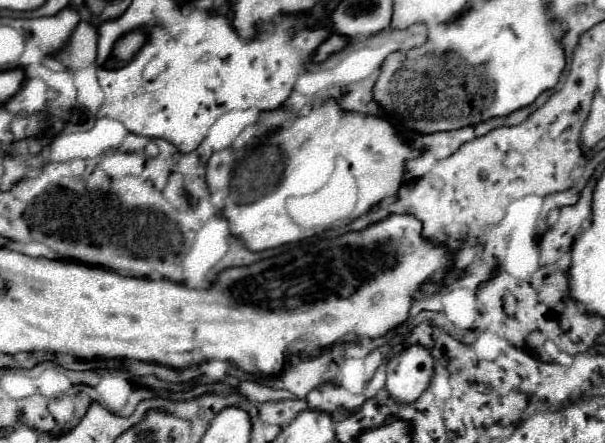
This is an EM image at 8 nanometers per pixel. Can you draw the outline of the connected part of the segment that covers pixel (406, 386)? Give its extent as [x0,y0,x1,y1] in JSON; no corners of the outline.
[386,345,434,403]

